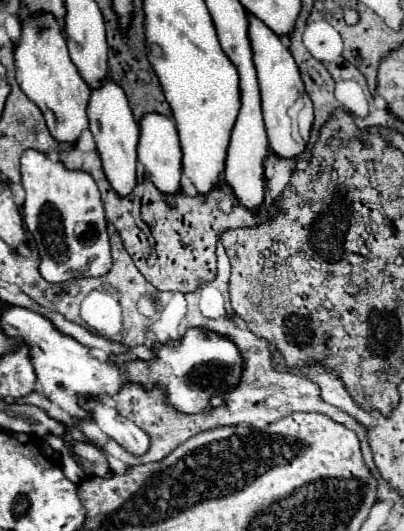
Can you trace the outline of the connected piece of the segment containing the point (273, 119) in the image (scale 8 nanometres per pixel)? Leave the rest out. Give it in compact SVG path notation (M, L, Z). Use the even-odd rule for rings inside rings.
M249 16L249 38L251 38L251 46L253 46L253 62L257 68L257 78L259 78L259 88L261 88L261 106L263 106L263 118L265 118L269 148L281 158L295 158L305 150L305 146L309 142L311 126L313 126L313 104L307 96L307 90L305 90L303 80L299 76L299 68L297 68L291 52L281 42L281 38L275 32L271 32L255 16ZM299 98L303 98L305 106L299 114L299 122L295 128L287 110Z

